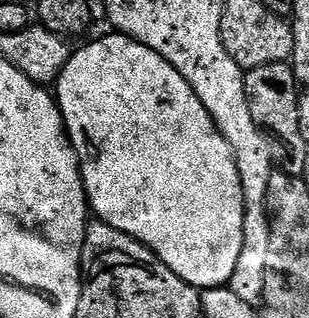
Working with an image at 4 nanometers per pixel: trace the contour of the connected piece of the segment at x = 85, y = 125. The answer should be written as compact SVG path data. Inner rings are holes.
M109 32L106 38L97 38L94 42L88 42L84 43L86 46L82 50L74 49L70 53L69 63L63 68L61 77L55 83L55 97L65 121L65 131L69 133L71 144L81 160L81 175L85 194L89 197L90 211L95 215L96 221L111 224L111 228L131 236L151 252L155 252L155 256L163 260L163 264L167 264L167 268L171 268L175 276L194 286L198 292L228 286L235 272L235 266L239 264L239 254L243 252L245 220L243 184L239 176L239 168L235 164L235 156L231 152L231 144L227 144L227 140L213 123L213 117L207 112L207 108L203 108L203 100L195 96L191 84L187 84L187 80L183 80L181 73L171 64L167 64L167 60L163 60L159 52L139 44L134 38L116 32Z

